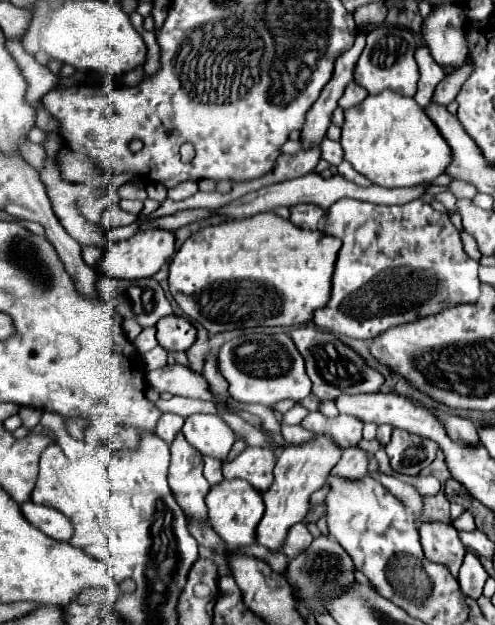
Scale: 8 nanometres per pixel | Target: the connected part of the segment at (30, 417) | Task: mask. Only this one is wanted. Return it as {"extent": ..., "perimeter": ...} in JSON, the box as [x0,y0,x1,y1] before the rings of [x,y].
{"extent":[19,407,41,429],"perimeter":[[[21,407],[19,409],[19,417],[21,417],[21,421],[23,421],[23,425],[27,429],[33,429],[39,423],[39,419],[41,419],[41,411],[33,409],[33,407]]]}

